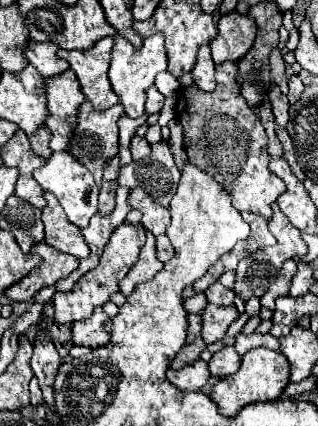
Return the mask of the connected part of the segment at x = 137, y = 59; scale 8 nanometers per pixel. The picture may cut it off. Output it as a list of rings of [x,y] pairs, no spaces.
[[[159,32],[145,38],[141,48],[133,48],[129,40],[125,40],[123,36],[115,36],[115,44],[111,50],[109,80],[127,116],[139,118],[145,112],[145,90],[155,82],[155,76],[163,70],[167,70],[167,56],[165,56],[165,46],[163,46],[163,36]]]

